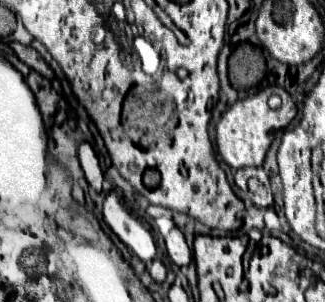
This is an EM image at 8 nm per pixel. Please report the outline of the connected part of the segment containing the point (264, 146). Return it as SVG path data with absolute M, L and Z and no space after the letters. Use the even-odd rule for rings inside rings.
M265 87L257 95L251 95L251 97L245 97L241 101L233 103L217 123L217 135L215 137L217 137L217 147L219 147L223 161L233 169L261 167L265 161L265 155L269 151L269 145L273 141L273 133L277 129L285 129L295 117L297 117L297 105L283 87ZM271 95L281 97L283 103L279 109L269 107Z

